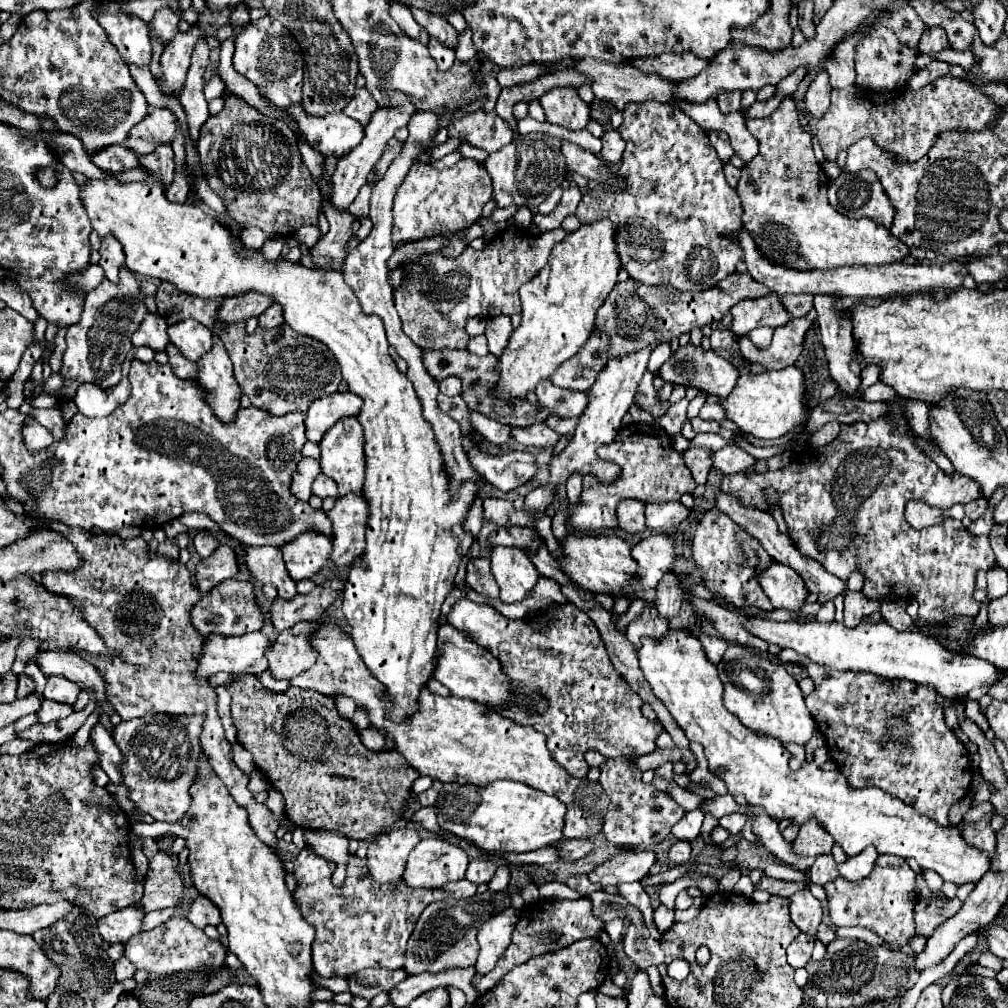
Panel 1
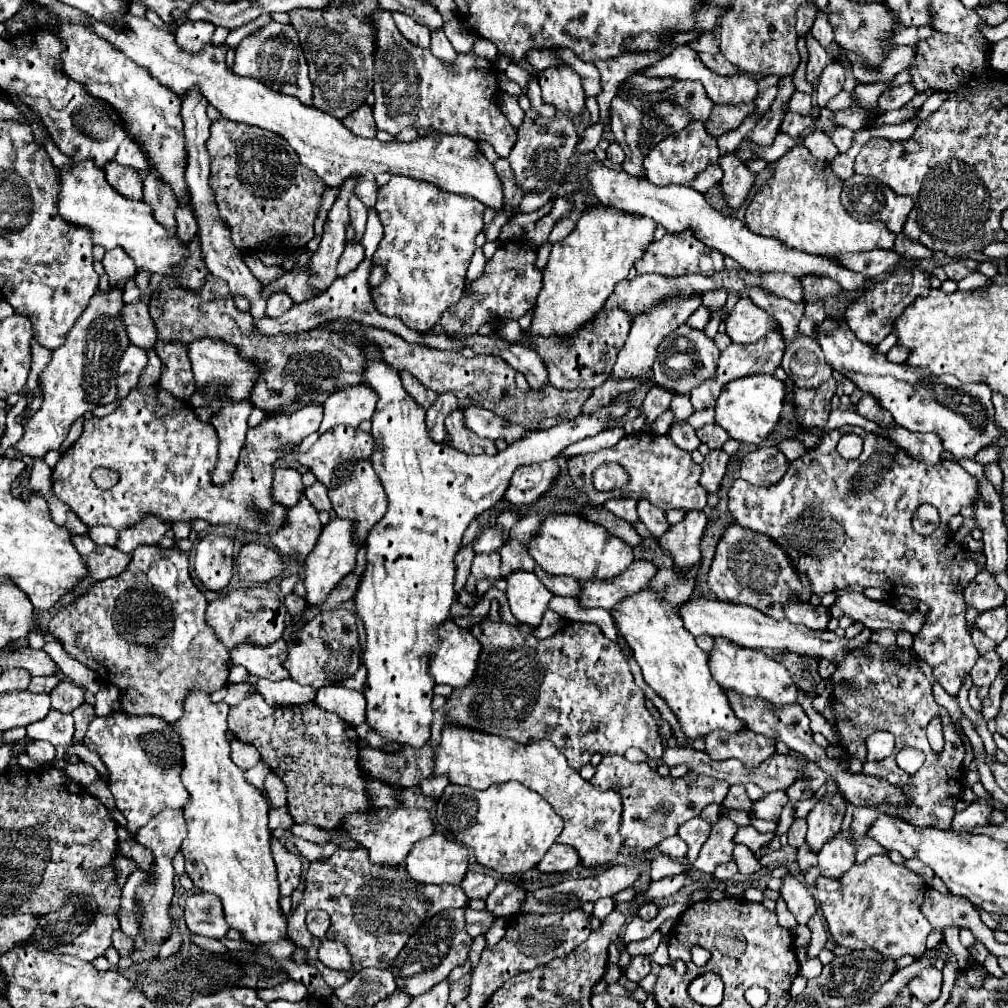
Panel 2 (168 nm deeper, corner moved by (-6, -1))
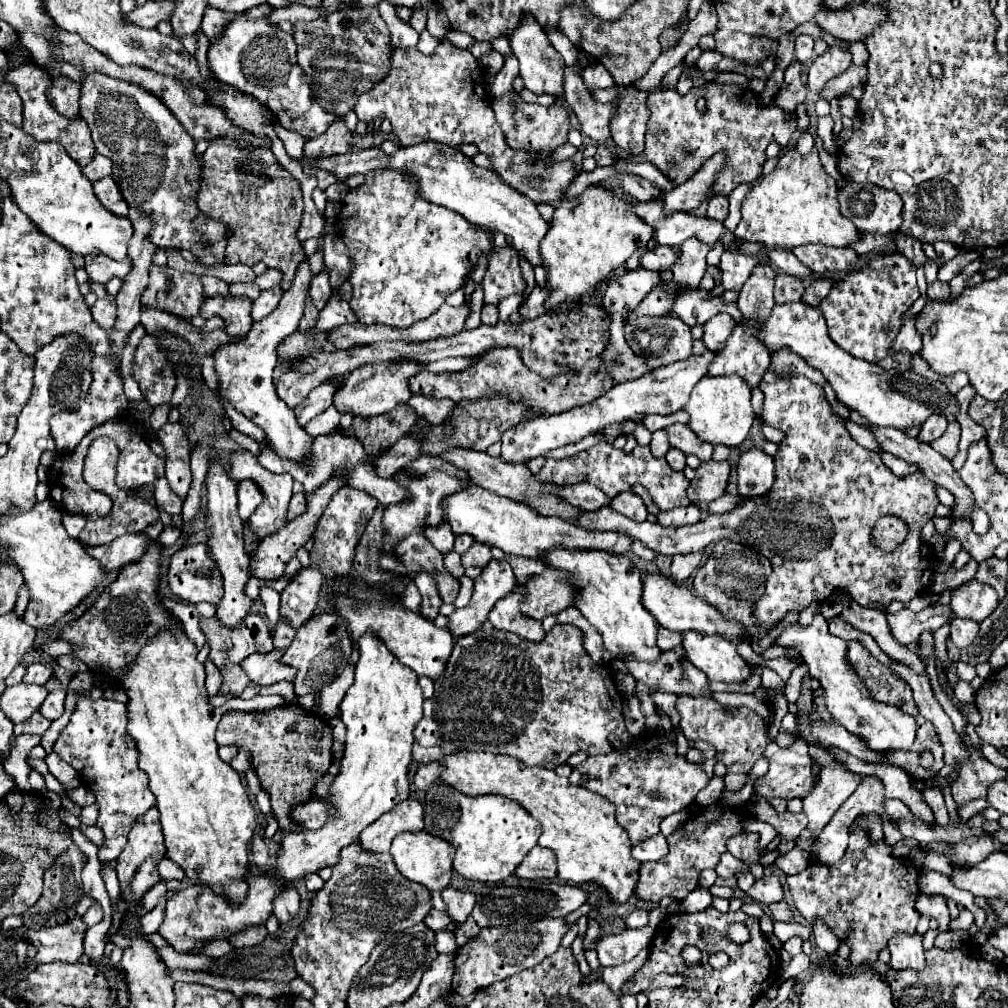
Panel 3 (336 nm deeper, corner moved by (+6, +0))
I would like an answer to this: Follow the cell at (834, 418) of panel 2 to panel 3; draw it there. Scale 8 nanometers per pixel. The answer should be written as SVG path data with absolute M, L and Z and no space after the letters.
M883 452L881 458L883 458L883 464L885 464L885 466L895 474L895 476L899 476L899 478L913 474L915 468L917 468L917 466L913 466L913 464L905 462L905 460L897 458L897 456L893 456L893 454L889 454L889 452Z

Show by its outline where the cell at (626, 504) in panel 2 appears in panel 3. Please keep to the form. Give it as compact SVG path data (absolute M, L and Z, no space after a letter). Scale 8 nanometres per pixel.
M587 482L563 484L563 486L557 488L557 494L555 496L563 498L571 506L581 508L585 512L591 512L591 510L599 510L603 506L609 506L609 498L599 488L595 488L593 484L587 484Z

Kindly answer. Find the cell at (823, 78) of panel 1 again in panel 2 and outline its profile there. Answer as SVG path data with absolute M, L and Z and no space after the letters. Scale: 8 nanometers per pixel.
M837 61L829 63L829 67L823 69L817 83L817 105L825 107L835 95L839 95L843 89L843 81L845 81L843 67Z

